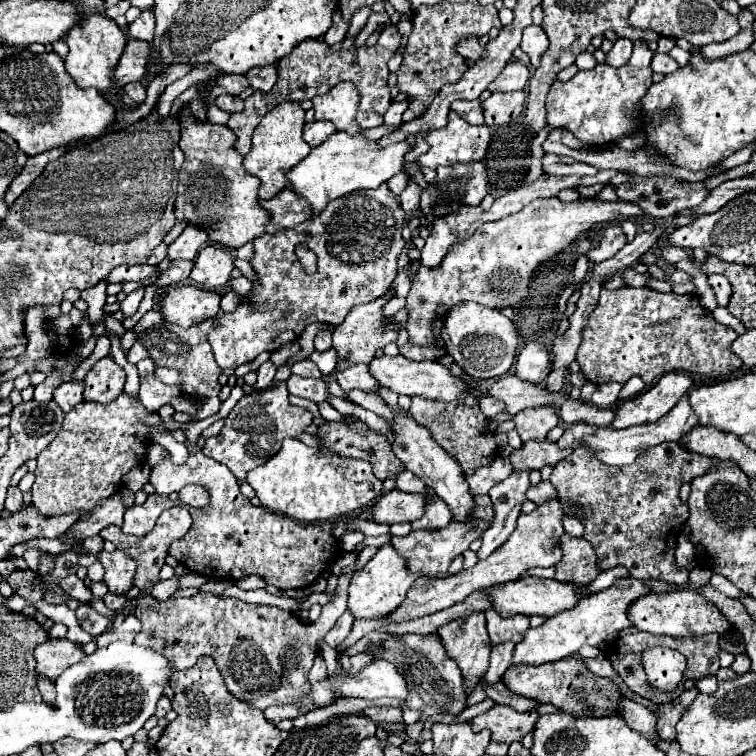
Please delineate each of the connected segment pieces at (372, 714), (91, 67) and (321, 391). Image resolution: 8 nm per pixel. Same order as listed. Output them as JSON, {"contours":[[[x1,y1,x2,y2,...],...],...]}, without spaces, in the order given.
{"contours":[[[368,707,364,713,374,721,374,723,404,723,402,713,404,707]],[[86,15,84,25,74,27,68,33,66,43,70,47,70,53,64,61,64,65,66,65,66,71,74,77,76,85,82,89,94,87,102,93,110,91,114,87,114,71,126,49,126,35,120,31,120,27,114,21,110,21,108,17]],[[290,375,286,383,288,383,290,395,296,395,296,397,302,397,308,401,328,401,328,397,330,397,328,385,318,379,304,379,298,375]]]}

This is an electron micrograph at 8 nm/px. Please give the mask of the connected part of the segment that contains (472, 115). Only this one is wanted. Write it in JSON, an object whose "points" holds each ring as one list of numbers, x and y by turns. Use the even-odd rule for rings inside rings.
{"points":[[454,101,450,105,450,109,460,114,460,117,470,125,484,125,484,115,482,115,480,101]]}

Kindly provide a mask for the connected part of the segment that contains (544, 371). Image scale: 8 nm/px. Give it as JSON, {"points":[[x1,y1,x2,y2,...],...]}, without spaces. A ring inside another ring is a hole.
{"points":[[528,343,516,361,516,377,534,385,542,385,542,381,550,373,550,353,546,345]]}

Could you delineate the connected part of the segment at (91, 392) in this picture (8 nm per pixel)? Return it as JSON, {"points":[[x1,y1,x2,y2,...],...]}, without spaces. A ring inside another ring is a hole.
{"points":[[106,355,84,377,84,399,94,403,110,403,122,393,124,381,124,369,112,359,112,355]]}

